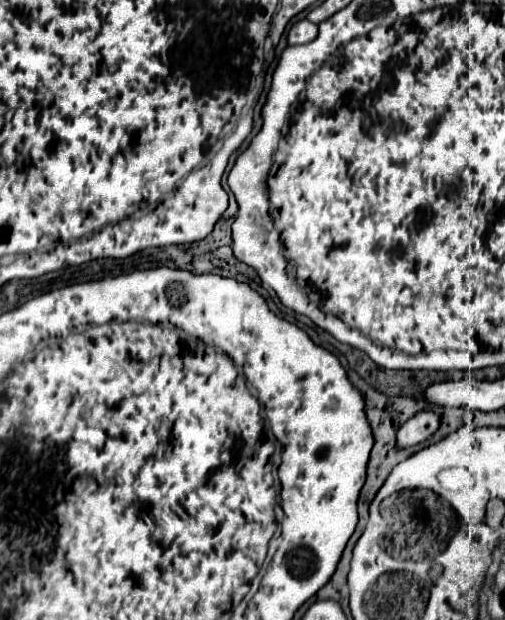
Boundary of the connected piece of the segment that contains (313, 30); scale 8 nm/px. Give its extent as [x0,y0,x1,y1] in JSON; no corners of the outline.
[289,19,317,45]

